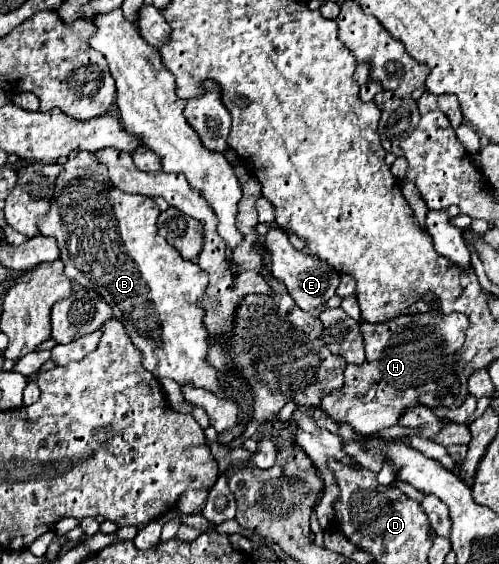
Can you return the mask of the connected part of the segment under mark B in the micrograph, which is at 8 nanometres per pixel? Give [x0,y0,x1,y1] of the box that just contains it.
[37,150,231,398]

